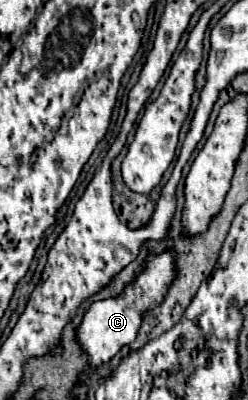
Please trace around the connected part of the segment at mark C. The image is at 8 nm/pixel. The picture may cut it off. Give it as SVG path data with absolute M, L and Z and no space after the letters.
M166 251L162 255L148 257L146 271L140 273L136 277L136 281L132 285L128 285L120 297L106 299L106 301L96 301L96 303L90 305L88 313L84 315L82 325L78 327L78 341L80 341L82 349L90 355L92 365L108 363L120 351L122 345L132 343L136 339L140 323L142 323L142 313L162 303L162 299L168 291L168 285L172 283L174 277L176 277L174 253Z

